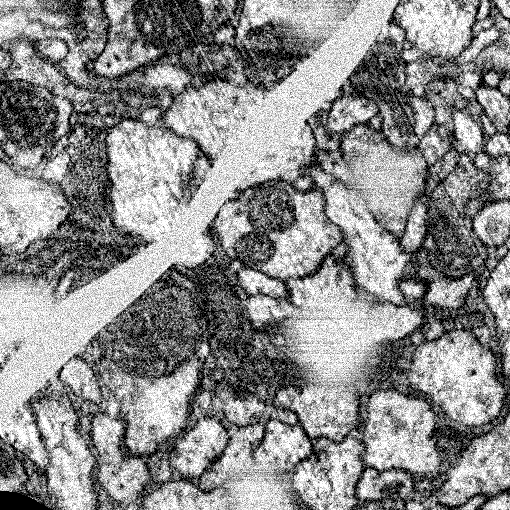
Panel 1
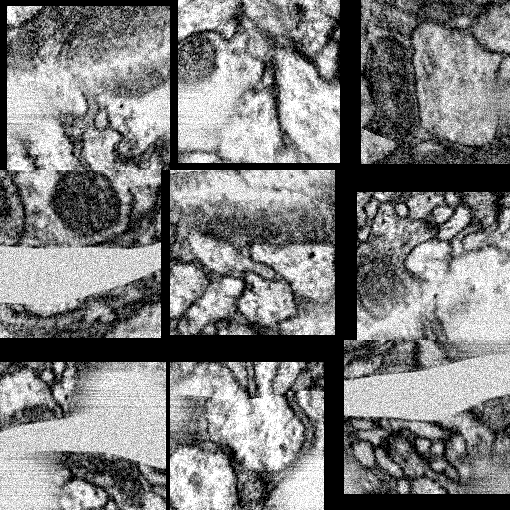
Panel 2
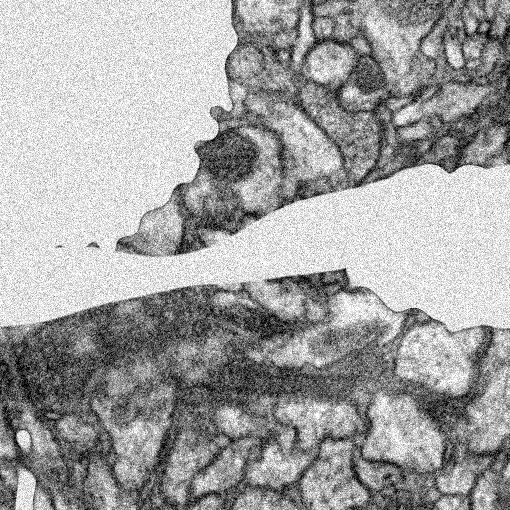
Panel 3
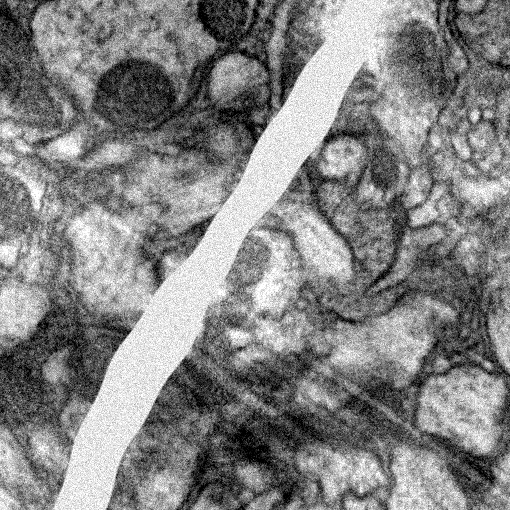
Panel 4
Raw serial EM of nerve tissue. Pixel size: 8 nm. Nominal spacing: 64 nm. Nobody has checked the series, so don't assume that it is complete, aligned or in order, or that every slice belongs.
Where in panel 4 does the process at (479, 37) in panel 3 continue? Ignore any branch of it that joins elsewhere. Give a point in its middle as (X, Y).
(481, 138)

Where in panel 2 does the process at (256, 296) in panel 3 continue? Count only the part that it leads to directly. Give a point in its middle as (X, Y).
(256, 130)

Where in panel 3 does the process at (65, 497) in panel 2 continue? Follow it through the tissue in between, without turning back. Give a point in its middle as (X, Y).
(330, 63)

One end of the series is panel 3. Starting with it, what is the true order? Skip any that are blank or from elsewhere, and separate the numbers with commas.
3, 4, 1, 2

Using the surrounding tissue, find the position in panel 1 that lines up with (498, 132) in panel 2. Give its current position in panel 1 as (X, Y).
(215, 249)

